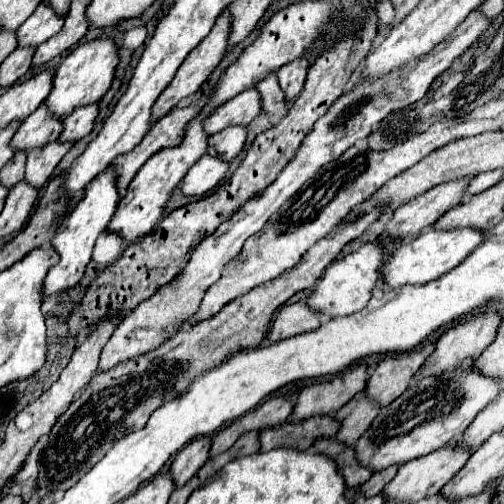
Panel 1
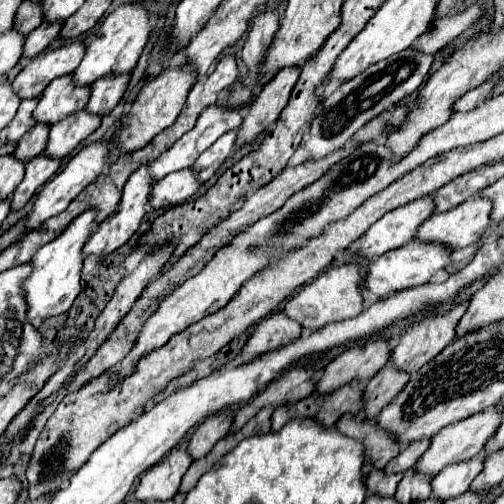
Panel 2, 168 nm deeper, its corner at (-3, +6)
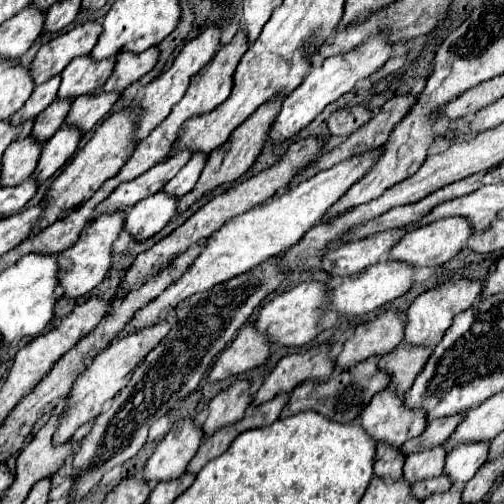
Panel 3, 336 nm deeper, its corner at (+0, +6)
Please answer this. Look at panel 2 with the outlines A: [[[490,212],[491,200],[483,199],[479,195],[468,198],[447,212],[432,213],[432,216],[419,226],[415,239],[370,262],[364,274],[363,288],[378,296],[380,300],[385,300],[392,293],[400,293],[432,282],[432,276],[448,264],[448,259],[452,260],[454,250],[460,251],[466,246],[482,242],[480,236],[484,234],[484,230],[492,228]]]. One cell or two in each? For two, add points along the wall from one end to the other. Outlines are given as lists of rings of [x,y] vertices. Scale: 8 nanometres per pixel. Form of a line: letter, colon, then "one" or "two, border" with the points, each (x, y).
A: two, border (415, 238), (420, 242), (438, 243), (452, 252)

